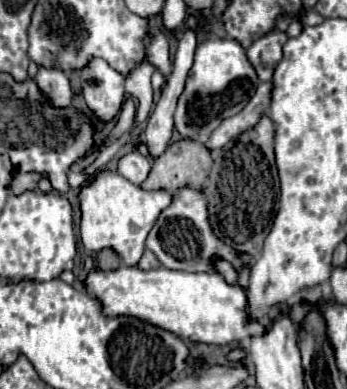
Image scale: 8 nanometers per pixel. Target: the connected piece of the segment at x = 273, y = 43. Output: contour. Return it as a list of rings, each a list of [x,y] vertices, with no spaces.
[[[274,29],[250,45],[248,59],[254,65],[260,81],[272,79],[272,73],[274,73],[278,61],[282,59],[282,45],[286,43],[286,39],[288,39],[286,33]]]

